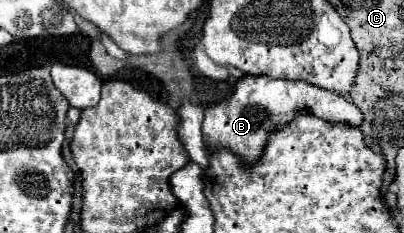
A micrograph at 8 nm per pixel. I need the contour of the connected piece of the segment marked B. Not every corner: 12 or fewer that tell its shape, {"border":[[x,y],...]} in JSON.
{"border":[[239,78],[205,110],[203,142],[251,166],[303,110],[361,126],[343,94],[303,80]]}

